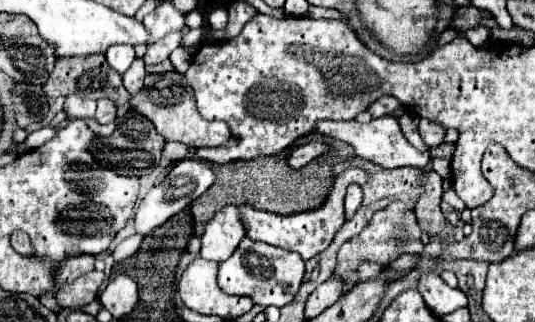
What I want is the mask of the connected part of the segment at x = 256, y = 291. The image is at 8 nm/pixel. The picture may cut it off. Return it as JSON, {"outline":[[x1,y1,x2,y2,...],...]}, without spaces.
{"outline":[[244,238,238,250,220,264,218,270,218,286,226,294,248,296,254,304,260,306,286,306,298,294,298,288,304,278,304,260,298,252,288,252,282,248,272,248,264,242,250,242]]}

